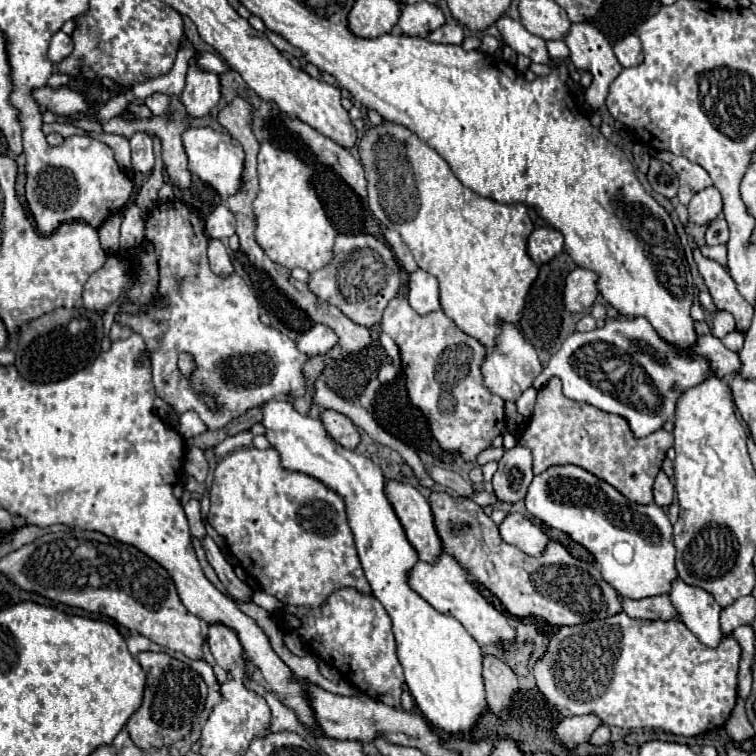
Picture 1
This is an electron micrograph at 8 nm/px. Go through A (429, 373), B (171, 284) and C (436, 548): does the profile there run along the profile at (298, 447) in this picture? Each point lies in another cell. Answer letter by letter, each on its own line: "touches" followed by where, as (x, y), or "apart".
A: apart
B: touches (274, 398)
C: touches (400, 521)

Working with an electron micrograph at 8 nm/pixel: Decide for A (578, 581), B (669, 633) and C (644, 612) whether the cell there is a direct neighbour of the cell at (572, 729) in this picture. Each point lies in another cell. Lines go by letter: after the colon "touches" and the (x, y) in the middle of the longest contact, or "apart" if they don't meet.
A: apart
B: touches (586, 714)
C: apart

